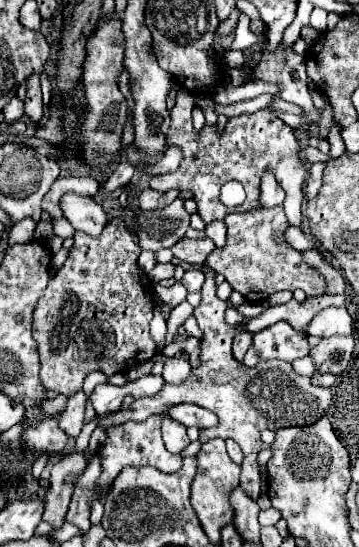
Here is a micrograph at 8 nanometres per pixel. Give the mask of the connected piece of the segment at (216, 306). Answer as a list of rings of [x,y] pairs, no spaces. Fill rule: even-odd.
[[[203,263],[205,273],[205,285],[203,285],[203,299],[199,307],[193,309],[193,315],[199,317],[197,325],[203,331],[201,341],[201,365],[191,371],[191,375],[179,383],[179,385],[163,385],[163,389],[153,397],[139,397],[131,403],[129,409],[119,409],[115,413],[97,417],[97,427],[113,427],[123,425],[127,421],[145,421],[149,415],[165,415],[167,407],[175,403],[193,403],[201,405],[209,411],[213,411],[219,419],[217,427],[201,429],[199,441],[205,443],[209,439],[221,437],[221,439],[233,439],[239,443],[243,451],[243,467],[241,467],[241,487],[251,495],[251,499],[257,499],[261,493],[260,468],[257,465],[257,453],[261,449],[259,433],[263,429],[277,431],[279,427],[305,427],[315,421],[319,421],[331,403],[331,389],[319,387],[311,383],[311,377],[297,375],[287,361],[271,361],[267,371],[249,369],[243,363],[239,363],[231,355],[231,341],[235,337],[235,329],[225,323],[225,309],[227,303],[217,299],[215,295],[215,271]],[[255,383],[255,385],[253,385]]]

